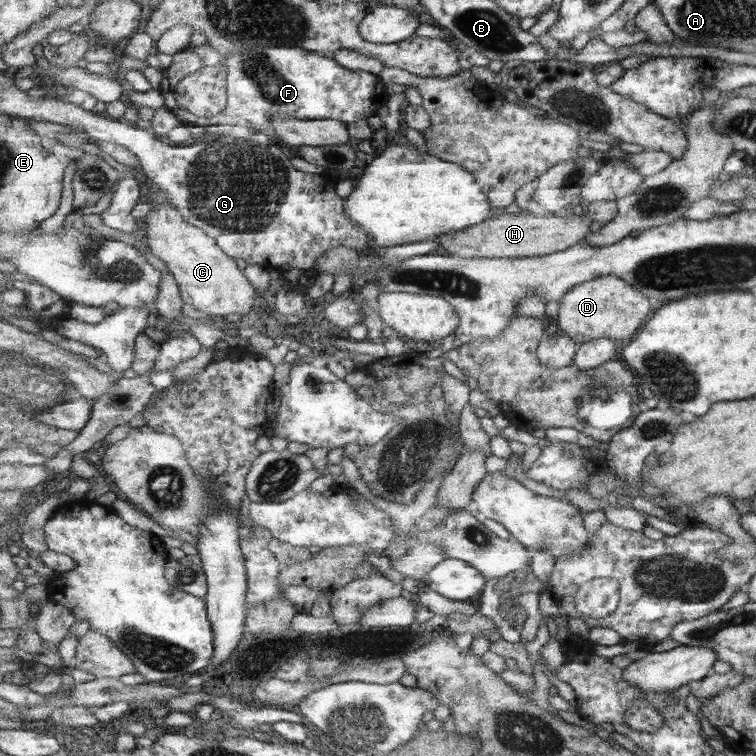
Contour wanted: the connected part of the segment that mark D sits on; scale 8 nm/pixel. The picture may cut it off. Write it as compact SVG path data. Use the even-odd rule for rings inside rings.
M603 276L585 282L569 290L559 302L558 327L560 332L573 337L579 345L597 338L634 338L643 329L647 316L651 314L651 298L637 291L635 285L615 277Z

